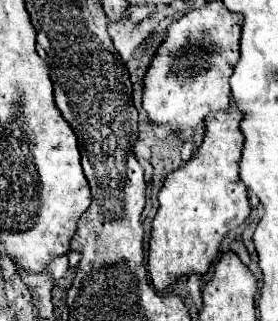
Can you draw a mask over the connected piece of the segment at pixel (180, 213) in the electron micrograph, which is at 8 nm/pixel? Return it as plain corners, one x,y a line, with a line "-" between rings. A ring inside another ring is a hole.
232,107
206,117
202,145
188,163
168,175
160,189
160,207
152,221
152,239
148,249
148,273
158,291
168,289
184,275
196,273
204,277
216,259
226,233
242,225
250,215
246,185
238,175
244,141
240,135
240,119
242,113

